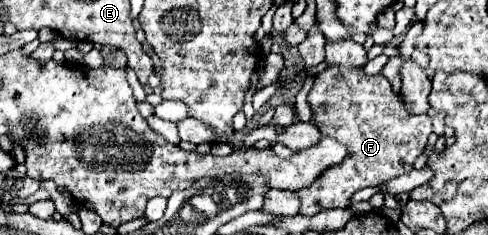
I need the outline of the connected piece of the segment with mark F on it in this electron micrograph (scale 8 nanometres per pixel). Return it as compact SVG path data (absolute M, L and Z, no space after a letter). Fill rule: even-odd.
M336 41L326 45L326 69L316 75L314 85L308 93L308 103L312 107L312 123L320 129L322 137L334 137L342 145L348 147L348 157L340 165L332 165L332 169L326 169L312 185L302 187L298 193L300 197L300 209L298 213L304 217L312 217L320 213L322 209L334 209L334 207L348 207L352 195L358 189L374 187L384 181L390 181L402 173L408 173L416 161L418 155L426 149L428 137L432 133L432 123L428 115L410 115L404 109L404 103L392 93L388 79L382 75L369 76L364 73L364 65L368 63L366 49L354 41Z

